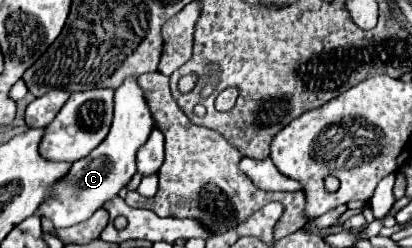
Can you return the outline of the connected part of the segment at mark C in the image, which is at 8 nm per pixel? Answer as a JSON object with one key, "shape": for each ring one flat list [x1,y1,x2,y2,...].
{"shape":[[127,78,119,90,115,90,115,116,107,138,83,160,73,162,63,178,53,182,47,198,39,206,39,214,49,218,55,228,67,228,87,220,107,200,115,198,121,188,127,188,137,172,137,152,147,142,153,128,153,118,147,108,143,90,135,78]]}

